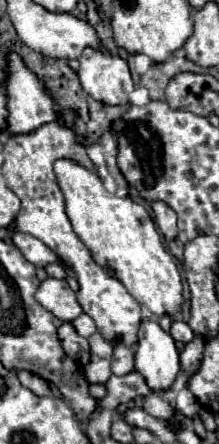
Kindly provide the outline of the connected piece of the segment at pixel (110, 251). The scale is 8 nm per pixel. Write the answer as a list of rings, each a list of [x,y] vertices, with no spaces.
[[[58,159],[54,163],[54,173],[58,177],[58,185],[60,185],[60,189],[64,193],[64,199],[66,199],[66,215],[72,221],[72,227],[74,227],[76,235],[92,251],[94,261],[100,263],[100,265],[104,265],[104,267],[110,267],[114,271],[114,275],[124,283],[124,287],[128,289],[128,293],[140,305],[148,307],[152,315],[160,317],[160,315],[168,313],[174,319],[176,313],[182,307],[180,273],[178,273],[178,267],[176,267],[172,255],[164,249],[164,243],[160,241],[160,235],[158,235],[158,231],[154,227],[154,221],[148,215],[148,211],[144,209],[144,205],[132,201],[130,197],[118,197],[118,195],[108,193],[104,189],[104,185],[102,185],[100,177],[94,171],[82,167],[80,163],[76,163],[72,159]]]

